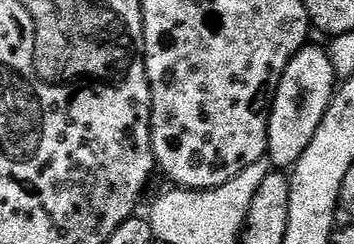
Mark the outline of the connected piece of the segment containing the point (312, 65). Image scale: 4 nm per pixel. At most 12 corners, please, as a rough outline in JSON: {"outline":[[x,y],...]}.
{"outline":[[328,50],[291,57],[271,96],[267,159],[297,166],[335,94]]}

